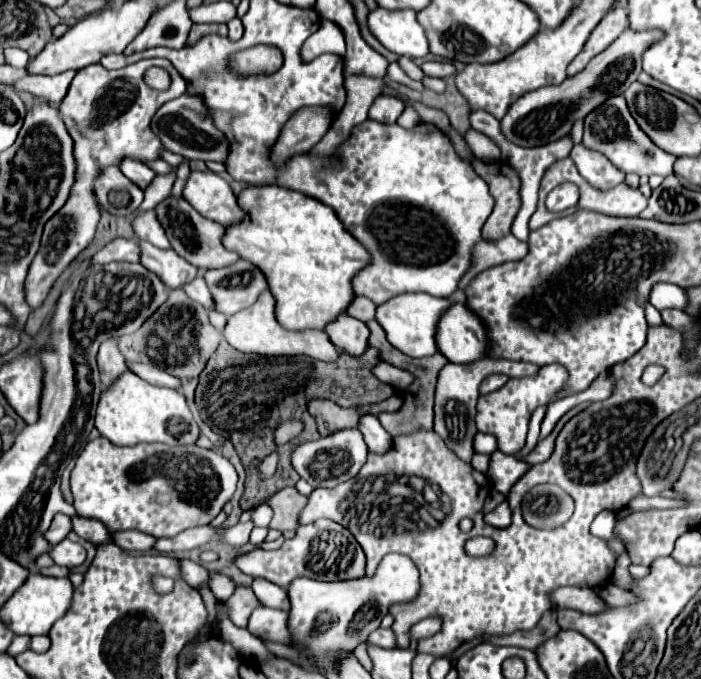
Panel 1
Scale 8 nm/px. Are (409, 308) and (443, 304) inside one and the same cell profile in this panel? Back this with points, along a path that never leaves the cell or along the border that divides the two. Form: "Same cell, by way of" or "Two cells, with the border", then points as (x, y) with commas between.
Same cell, by way of (426, 306)

